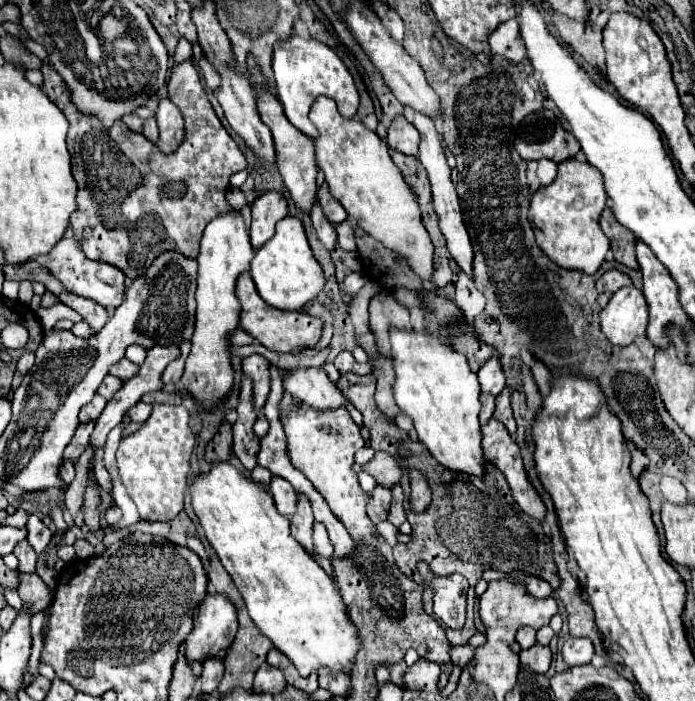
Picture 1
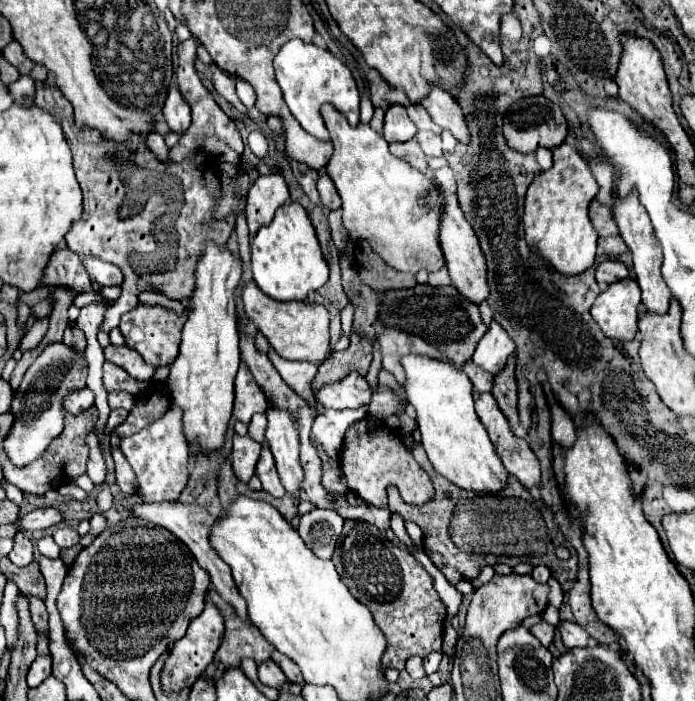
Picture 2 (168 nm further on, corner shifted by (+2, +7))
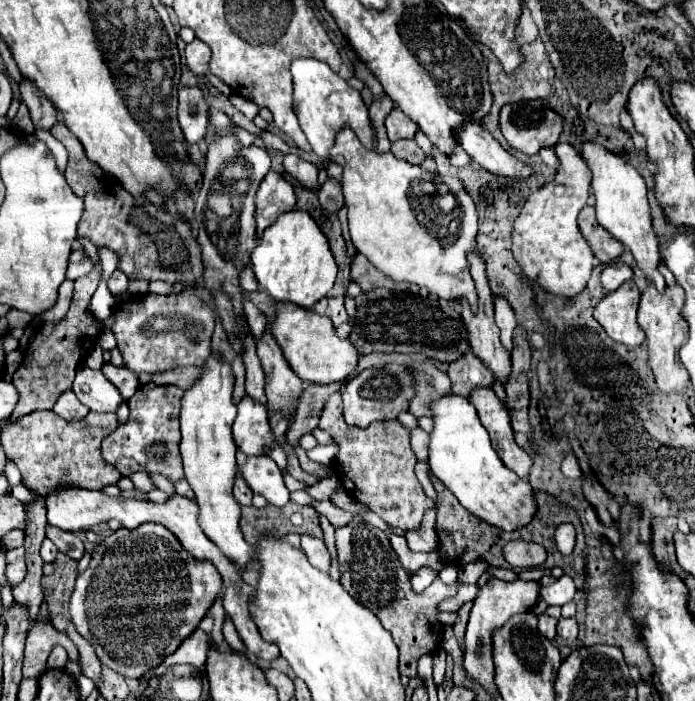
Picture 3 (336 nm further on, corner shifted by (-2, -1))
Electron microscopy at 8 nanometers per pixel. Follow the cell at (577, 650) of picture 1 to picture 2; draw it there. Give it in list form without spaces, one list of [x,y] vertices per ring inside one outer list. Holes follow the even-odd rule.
[[[562,620],[558,624],[558,630],[562,634],[562,642],[566,644],[566,648],[584,648],[590,644],[590,638],[588,634],[584,632],[584,628],[580,628],[578,624],[574,622],[566,622]]]

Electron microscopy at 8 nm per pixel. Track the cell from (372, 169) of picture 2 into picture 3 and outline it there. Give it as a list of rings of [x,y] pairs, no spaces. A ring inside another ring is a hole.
[[[348,126],[336,134],[334,152],[344,156],[342,188],[348,208],[350,238],[356,250],[392,280],[418,284],[420,288],[426,288],[446,300],[466,296],[476,312],[478,296],[468,270],[466,252],[476,246],[474,238],[478,232],[478,214],[472,198],[460,188],[460,184],[454,190],[454,210],[444,214],[436,198],[452,190],[436,174],[430,174],[428,198],[418,184],[426,176],[420,166],[398,160],[390,152],[364,148]],[[412,184],[418,184],[418,192],[410,192]]]

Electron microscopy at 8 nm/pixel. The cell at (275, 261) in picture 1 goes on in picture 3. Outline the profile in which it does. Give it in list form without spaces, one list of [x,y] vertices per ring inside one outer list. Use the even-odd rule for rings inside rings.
[[[290,210],[276,224],[268,226],[250,262],[262,290],[278,302],[292,302],[302,308],[312,308],[324,298],[332,290],[338,272],[326,236],[304,210]]]

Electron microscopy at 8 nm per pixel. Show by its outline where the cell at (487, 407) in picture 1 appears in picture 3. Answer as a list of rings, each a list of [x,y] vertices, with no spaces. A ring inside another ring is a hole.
[[[468,352],[460,360],[452,362],[448,376],[452,380],[452,392],[458,396],[470,396],[472,390],[490,388],[494,384],[490,368],[482,364],[482,360],[474,352]]]

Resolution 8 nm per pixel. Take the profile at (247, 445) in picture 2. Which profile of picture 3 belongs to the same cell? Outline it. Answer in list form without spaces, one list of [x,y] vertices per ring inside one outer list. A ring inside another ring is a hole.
[[[240,472],[236,476],[236,480],[234,480],[234,498],[242,506],[250,506],[250,502],[252,502],[252,490],[250,490],[250,486],[246,484],[246,480],[244,480],[244,476]]]

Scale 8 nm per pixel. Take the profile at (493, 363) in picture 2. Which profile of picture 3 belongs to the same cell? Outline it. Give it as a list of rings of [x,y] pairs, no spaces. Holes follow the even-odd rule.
[[[496,298],[494,306],[496,306],[496,324],[500,328],[500,342],[512,354],[512,332],[516,328],[514,312],[512,312],[510,304],[506,300],[502,300],[502,298]]]

